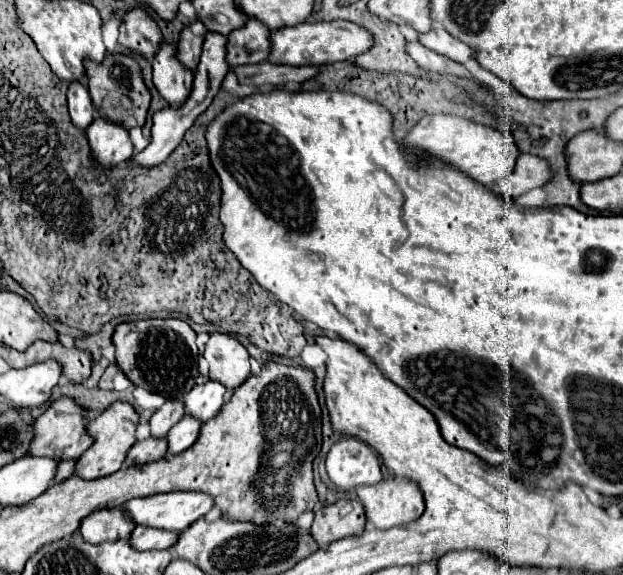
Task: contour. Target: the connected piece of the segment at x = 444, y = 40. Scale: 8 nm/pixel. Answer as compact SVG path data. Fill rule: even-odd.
M436 27L424 35L418 37L422 43L426 43L426 47L450 57L456 63L468 63L474 59L476 51L472 47L468 47L466 43L462 43L460 39L452 37L444 27Z

